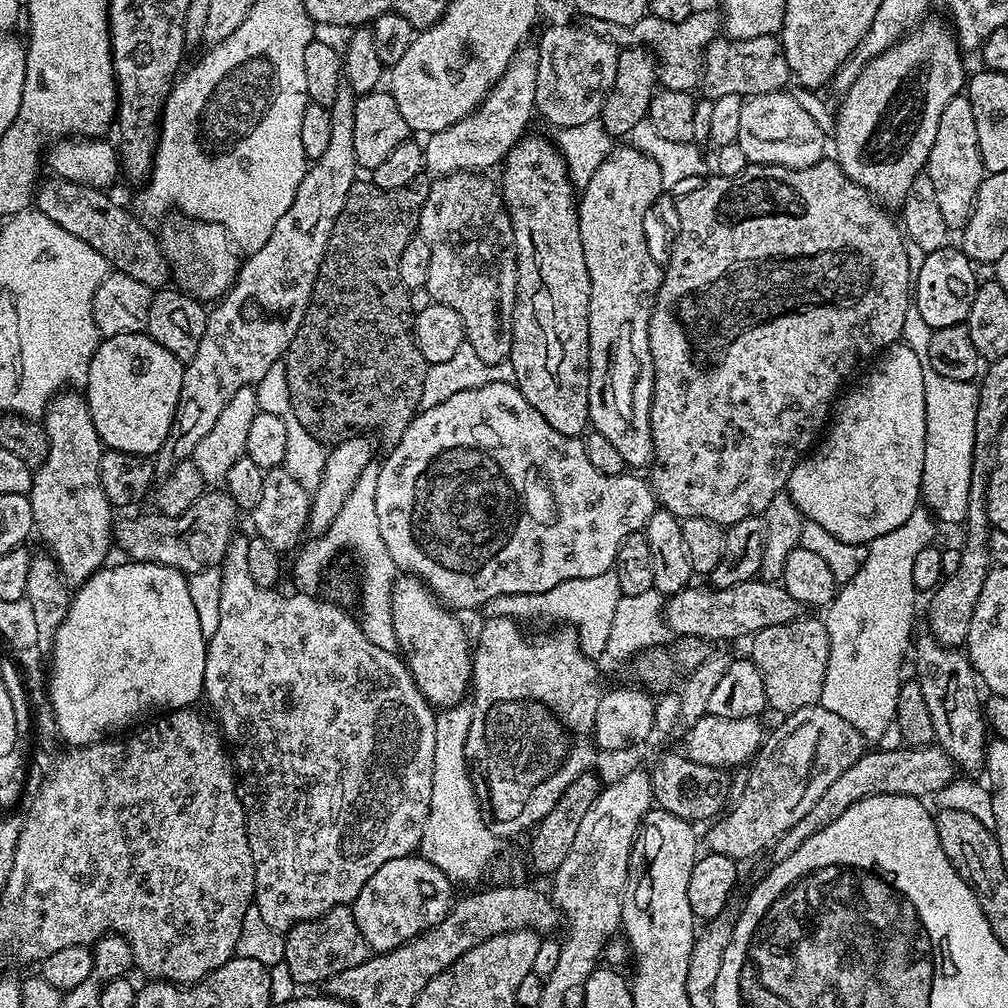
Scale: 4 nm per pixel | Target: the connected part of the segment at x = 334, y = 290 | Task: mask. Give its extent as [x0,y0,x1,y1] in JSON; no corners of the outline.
[282,174,432,446]

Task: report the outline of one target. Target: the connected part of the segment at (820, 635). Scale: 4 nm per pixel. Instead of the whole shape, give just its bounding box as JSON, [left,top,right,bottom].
[750,618,830,714]

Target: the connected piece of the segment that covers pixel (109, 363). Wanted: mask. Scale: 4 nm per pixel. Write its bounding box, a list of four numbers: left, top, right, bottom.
[86,332,185,457]

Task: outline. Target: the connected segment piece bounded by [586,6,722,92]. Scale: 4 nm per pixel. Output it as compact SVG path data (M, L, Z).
M709 6L693 11L686 22L665 22L663 18L645 15L630 26L614 26L614 22L588 20L586 24L594 34L604 36L620 48L647 48L656 57L658 80L664 88L692 92L701 83L704 67L704 51L708 43L717 39L722 32L722 16L715 7Z

